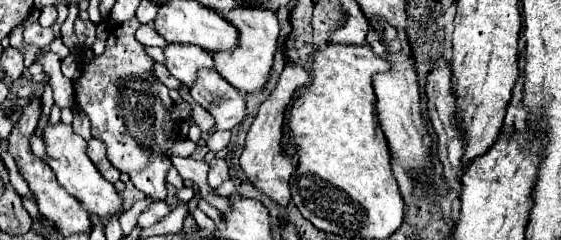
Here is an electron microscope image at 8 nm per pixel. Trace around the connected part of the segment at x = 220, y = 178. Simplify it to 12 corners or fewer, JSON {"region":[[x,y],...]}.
{"region":[[226,160],[210,162],[208,184],[216,188],[230,180]]}

